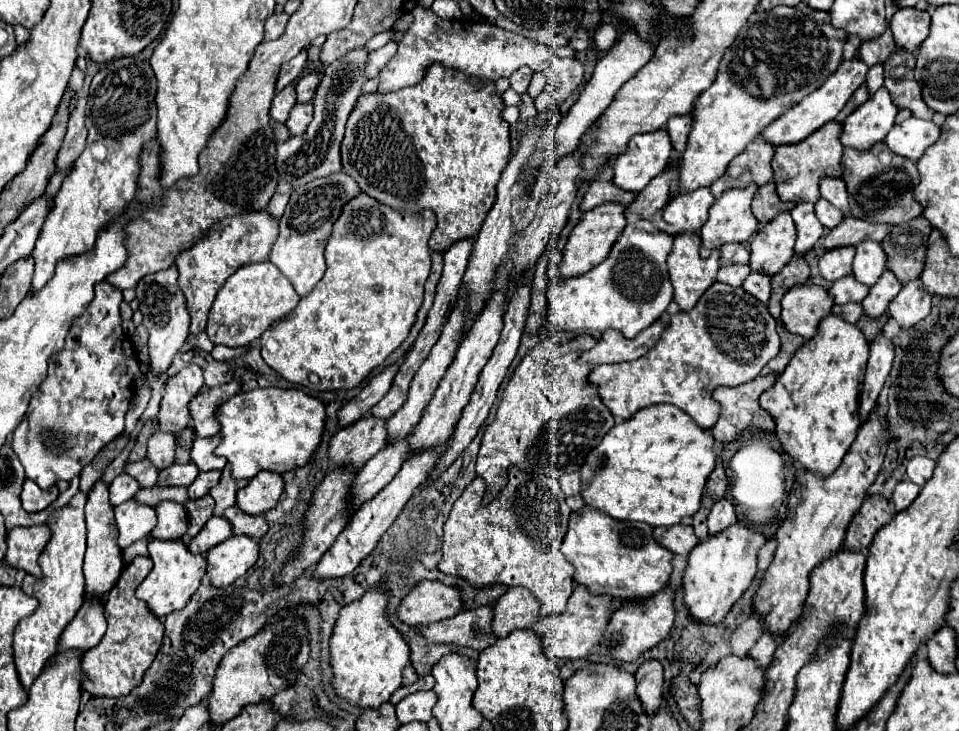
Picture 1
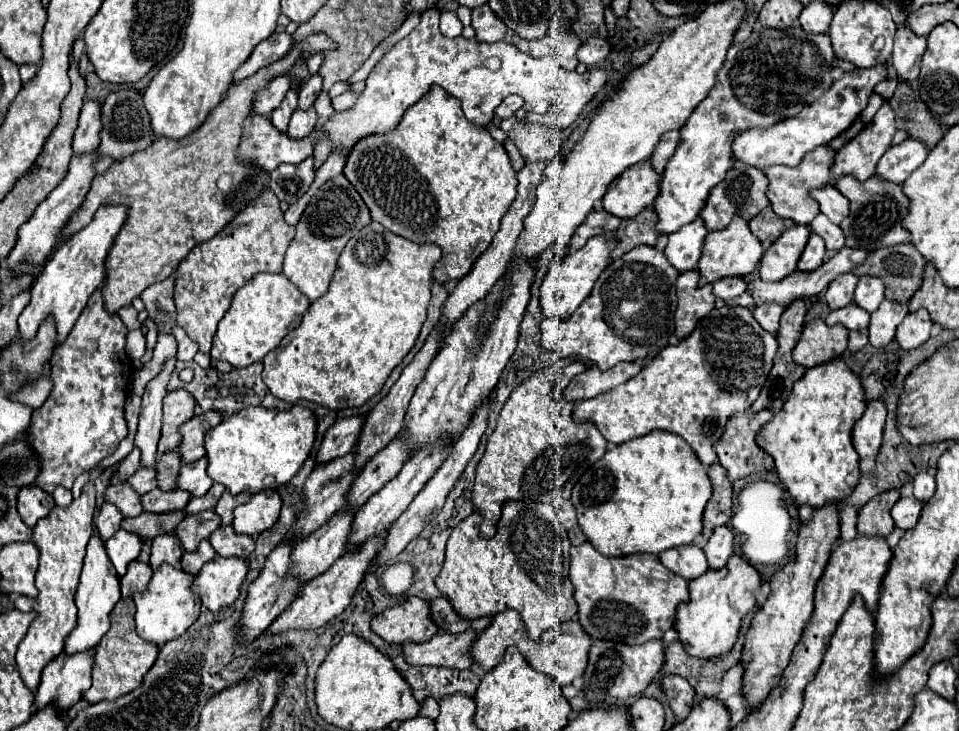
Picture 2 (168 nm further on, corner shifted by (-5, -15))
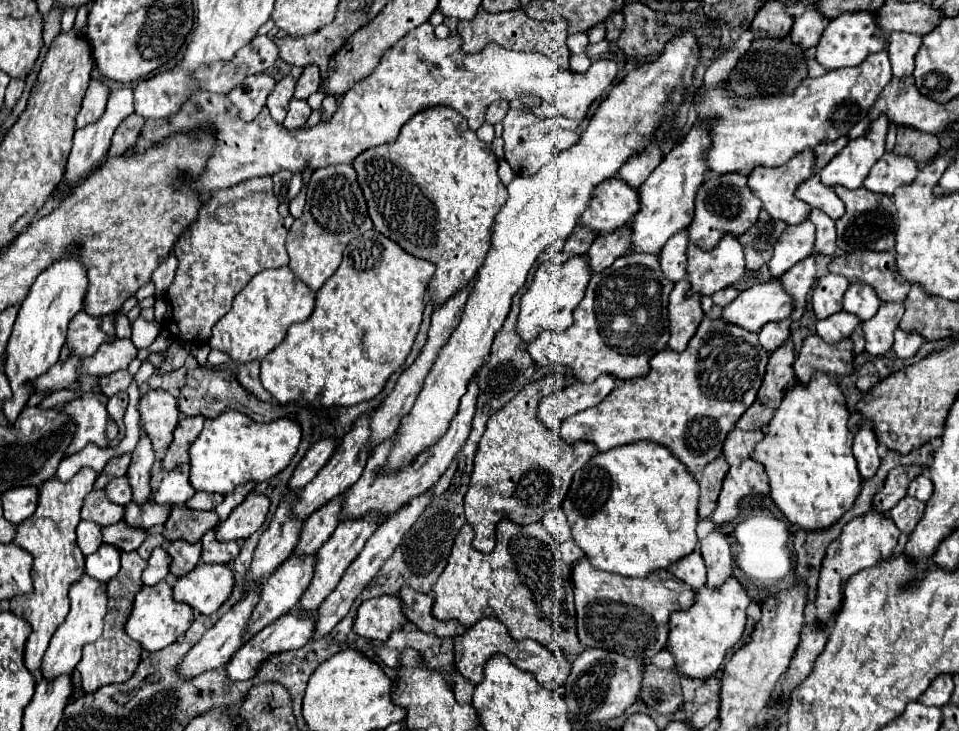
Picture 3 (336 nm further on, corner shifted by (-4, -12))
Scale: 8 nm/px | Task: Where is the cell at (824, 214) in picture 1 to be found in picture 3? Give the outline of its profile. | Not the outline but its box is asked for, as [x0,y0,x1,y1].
[809,209,837,255]

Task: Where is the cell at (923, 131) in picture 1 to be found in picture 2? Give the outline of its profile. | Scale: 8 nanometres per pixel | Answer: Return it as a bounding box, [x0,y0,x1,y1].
[876,140,928,184]

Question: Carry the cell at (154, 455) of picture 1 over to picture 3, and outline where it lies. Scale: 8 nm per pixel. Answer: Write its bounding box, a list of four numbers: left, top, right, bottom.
[105,477,131,505]

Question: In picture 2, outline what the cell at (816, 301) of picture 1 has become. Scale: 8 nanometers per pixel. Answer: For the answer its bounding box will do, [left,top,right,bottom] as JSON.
[794,320,848,368]

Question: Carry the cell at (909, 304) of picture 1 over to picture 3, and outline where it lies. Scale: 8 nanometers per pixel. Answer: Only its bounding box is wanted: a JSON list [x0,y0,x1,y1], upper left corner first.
[893,329,923,359]

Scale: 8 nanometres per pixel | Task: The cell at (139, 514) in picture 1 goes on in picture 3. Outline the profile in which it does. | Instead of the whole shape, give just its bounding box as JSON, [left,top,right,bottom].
[85,545,119,583]

